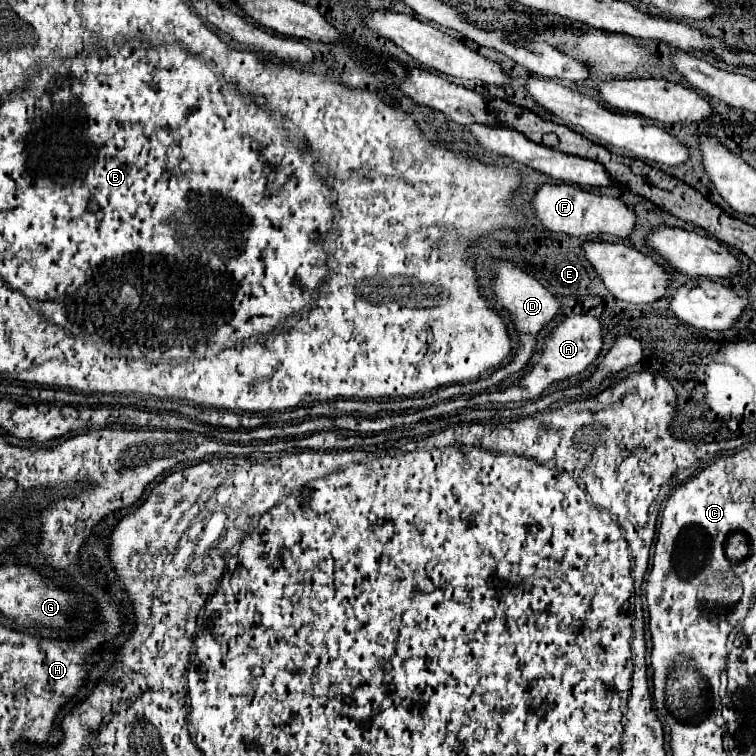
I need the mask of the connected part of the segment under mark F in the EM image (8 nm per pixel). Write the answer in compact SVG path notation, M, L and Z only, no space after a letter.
M560 184L560 186L542 186L532 202L534 210L538 212L538 218L542 224L552 232L564 232L570 236L598 236L598 234L610 234L618 238L630 238L634 226L636 226L636 214L630 210L624 200L606 196L606 194L594 194L586 192L578 186Z

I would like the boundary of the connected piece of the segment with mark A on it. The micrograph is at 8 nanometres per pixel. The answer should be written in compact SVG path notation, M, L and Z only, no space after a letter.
M580 314L580 316L570 316L566 318L556 332L544 340L544 346L540 350L540 360L538 364L524 374L524 378L520 382L516 382L512 388L504 390L504 392L496 392L496 394L480 394L480 396L472 396L471 398L460 398L460 406L458 408L478 408L484 404L510 404L510 402L526 402L526 400L538 400L540 394L544 390L548 390L552 384L556 382L564 382L568 378L574 378L578 374L582 374L584 370L588 370L594 360L598 358L600 350L602 350L602 326L596 318Z

